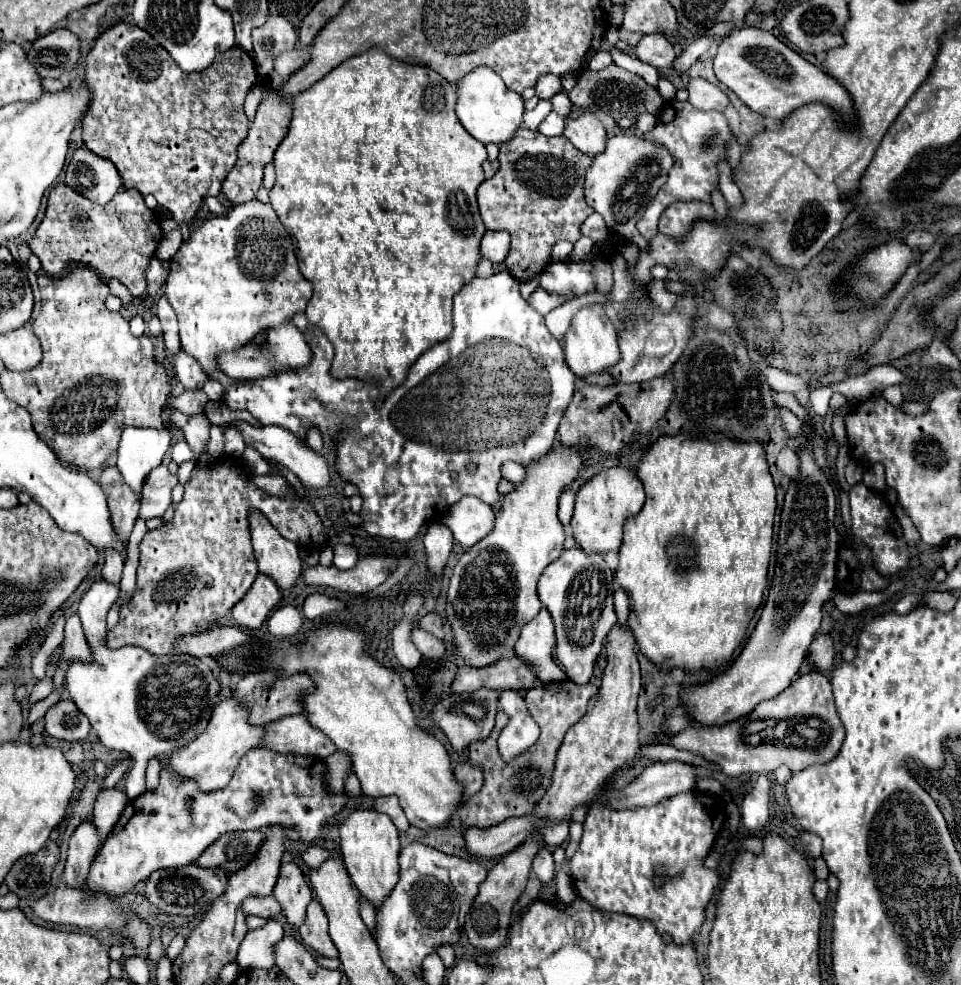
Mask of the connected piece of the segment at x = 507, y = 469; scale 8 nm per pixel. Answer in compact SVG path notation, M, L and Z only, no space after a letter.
M513 461L503 463L503 479L511 481L511 483L521 483L521 477L525 475L525 467L517 465Z

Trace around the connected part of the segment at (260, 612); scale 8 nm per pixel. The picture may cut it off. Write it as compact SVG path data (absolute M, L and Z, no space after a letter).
M259 573L245 597L231 609L237 625L245 629L259 629L269 611L281 601L281 593L271 577Z

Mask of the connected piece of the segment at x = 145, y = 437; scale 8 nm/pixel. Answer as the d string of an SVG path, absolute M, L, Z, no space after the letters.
M127 427L117 449L117 469L133 491L141 491L151 469L159 467L163 455L171 447L171 427Z

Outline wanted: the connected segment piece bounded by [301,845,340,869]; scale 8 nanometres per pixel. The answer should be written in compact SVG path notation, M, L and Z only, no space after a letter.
M311 845L311 847L307 847L305 851L303 851L303 855L301 855L301 859L303 859L303 863L307 863L309 867L319 867L327 857L335 856L340 854L339 849L327 850L323 849L323 847L317 847L317 845Z

